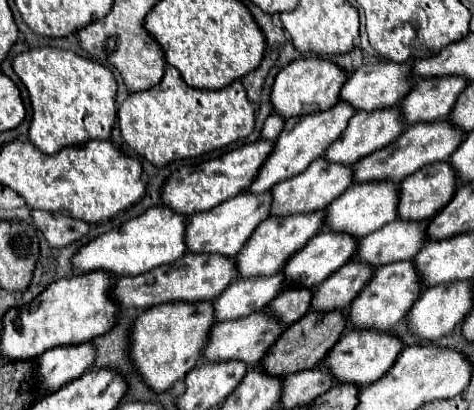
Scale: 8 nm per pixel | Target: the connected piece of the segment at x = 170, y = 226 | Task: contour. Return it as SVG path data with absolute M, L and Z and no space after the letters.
M150 207L140 217L126 221L118 231L104 233L98 239L84 245L74 255L72 263L80 273L90 273L98 269L106 269L116 277L146 273L154 267L174 263L188 251L184 241L186 223L188 223L188 217L172 211L170 207Z

